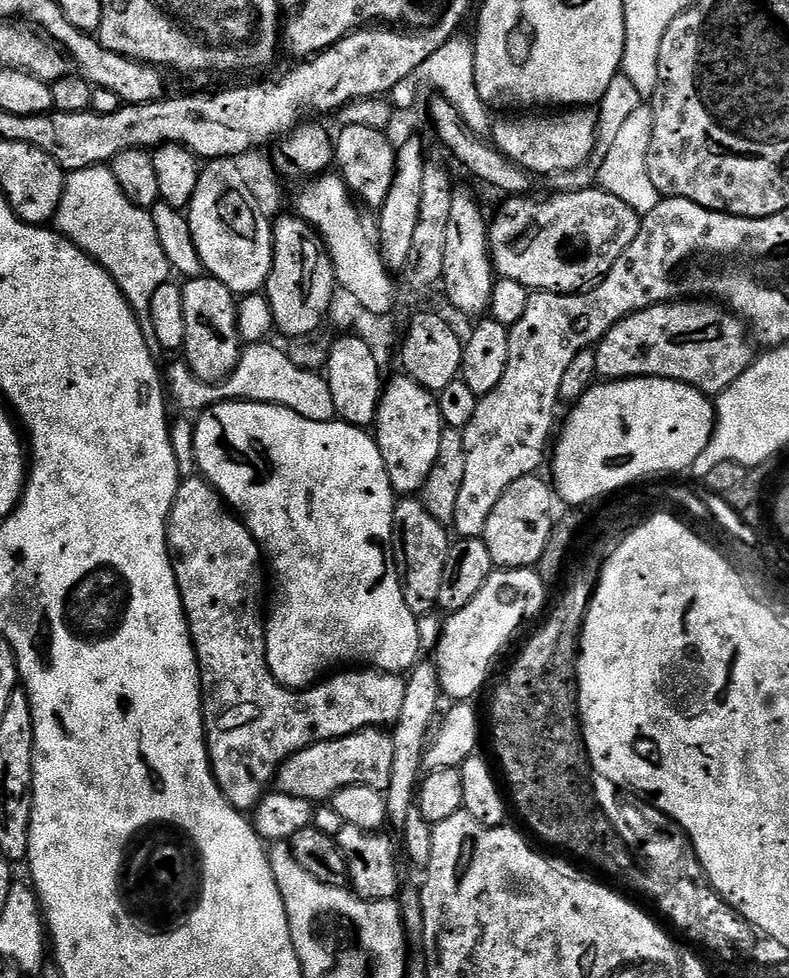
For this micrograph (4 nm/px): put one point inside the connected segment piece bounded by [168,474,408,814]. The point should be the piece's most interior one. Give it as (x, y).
(252, 723)

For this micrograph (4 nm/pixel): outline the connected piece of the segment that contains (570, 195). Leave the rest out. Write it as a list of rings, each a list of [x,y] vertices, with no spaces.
[[[599,186],[560,190],[555,194],[557,196],[525,194],[507,197],[496,221],[491,221],[488,243],[492,246],[493,267],[497,277],[522,282],[522,286],[532,292],[561,292],[563,296],[574,296],[595,288],[608,277],[622,254],[630,250],[634,238],[638,238],[642,216],[626,206],[622,198],[614,198],[614,194]]]

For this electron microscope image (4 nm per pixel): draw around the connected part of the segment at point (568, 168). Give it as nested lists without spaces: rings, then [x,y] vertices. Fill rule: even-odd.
[[[564,110],[561,116],[548,116],[552,114],[528,114],[525,120],[504,120],[496,128],[496,136],[494,135],[494,143],[497,148],[501,148],[506,155],[515,164],[520,164],[523,168],[527,168],[529,173],[537,174],[536,172],[541,172],[542,175],[551,177],[553,174],[563,174],[565,172],[574,172],[585,167],[584,164],[592,156],[592,151],[597,151],[598,148],[598,116],[595,111],[592,110]]]

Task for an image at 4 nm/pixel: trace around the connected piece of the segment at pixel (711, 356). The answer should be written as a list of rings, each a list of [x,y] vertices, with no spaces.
[[[708,298],[677,300],[622,318],[595,349],[596,374],[605,381],[626,380],[629,376],[677,380],[715,398],[746,374],[758,355],[752,344],[749,325],[723,303]]]

